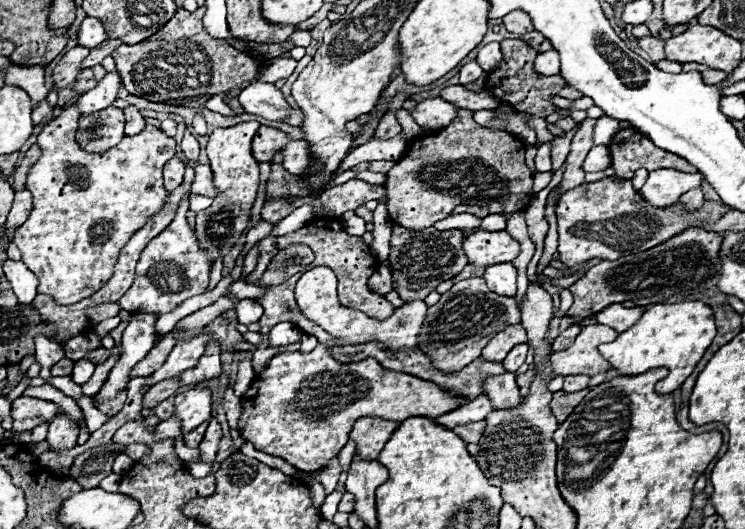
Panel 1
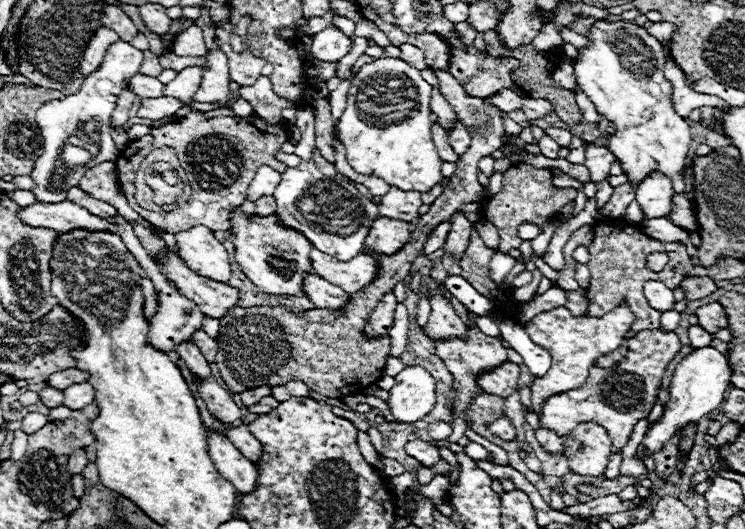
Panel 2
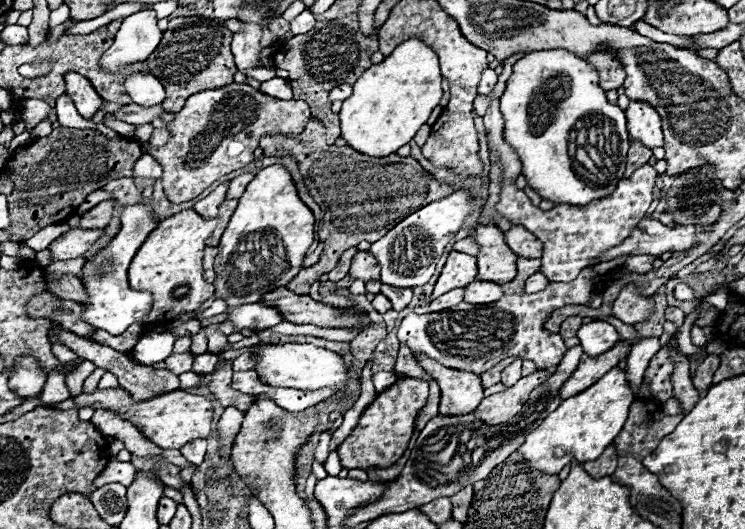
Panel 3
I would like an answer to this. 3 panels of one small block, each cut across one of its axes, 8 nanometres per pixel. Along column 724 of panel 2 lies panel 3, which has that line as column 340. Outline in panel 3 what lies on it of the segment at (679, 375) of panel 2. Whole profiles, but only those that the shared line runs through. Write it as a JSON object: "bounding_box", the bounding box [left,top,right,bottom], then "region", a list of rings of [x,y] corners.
{"bounding_box":[252,344,348,392],"region":[[[262,344],[252,350],[256,360],[256,372],[262,382],[280,388],[296,388],[296,390],[320,390],[320,388],[334,388],[334,392],[344,392],[348,382],[348,370],[342,362],[342,356],[318,348],[314,344]]]}

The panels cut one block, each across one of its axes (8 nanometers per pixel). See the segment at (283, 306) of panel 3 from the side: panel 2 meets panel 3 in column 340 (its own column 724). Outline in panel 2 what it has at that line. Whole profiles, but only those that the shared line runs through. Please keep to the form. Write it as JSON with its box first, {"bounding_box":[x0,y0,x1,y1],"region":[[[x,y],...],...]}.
{"bounding_box":[694,302,728,334],"region":[[[718,302],[700,306],[694,314],[698,316],[698,324],[700,324],[702,328],[706,328],[710,334],[716,334],[718,330],[722,330],[722,328],[728,326],[726,312],[724,312],[724,308],[722,308]]]}

